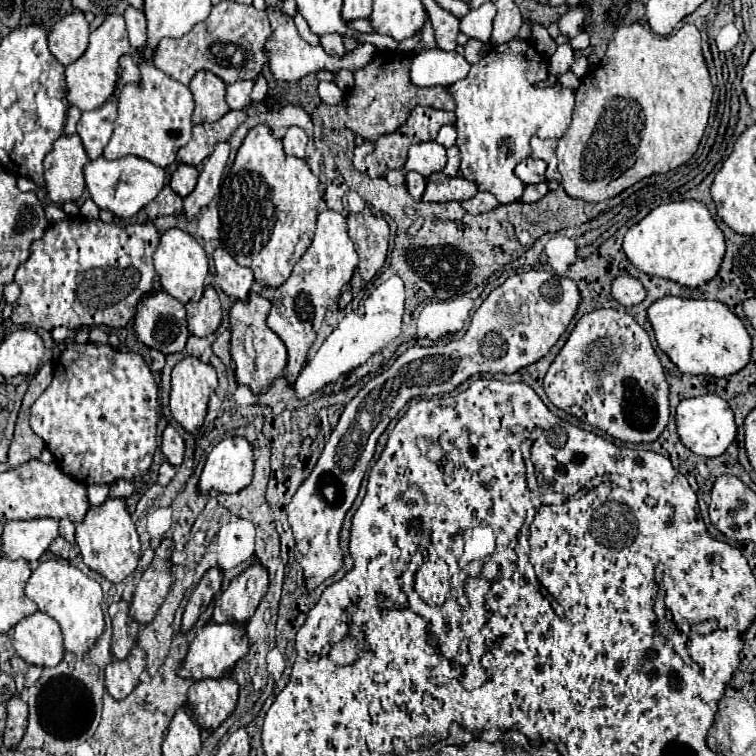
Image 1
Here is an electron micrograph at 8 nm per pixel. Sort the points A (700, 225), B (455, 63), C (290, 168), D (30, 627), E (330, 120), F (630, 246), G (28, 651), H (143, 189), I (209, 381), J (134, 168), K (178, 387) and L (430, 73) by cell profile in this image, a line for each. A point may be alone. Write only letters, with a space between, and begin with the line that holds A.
A F
B L
C
D G
E
H J
I K

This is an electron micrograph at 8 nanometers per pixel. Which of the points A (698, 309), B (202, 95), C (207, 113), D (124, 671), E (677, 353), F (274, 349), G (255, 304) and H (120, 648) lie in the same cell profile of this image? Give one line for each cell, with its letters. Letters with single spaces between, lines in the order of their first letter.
A E
B C
D
F G
H

